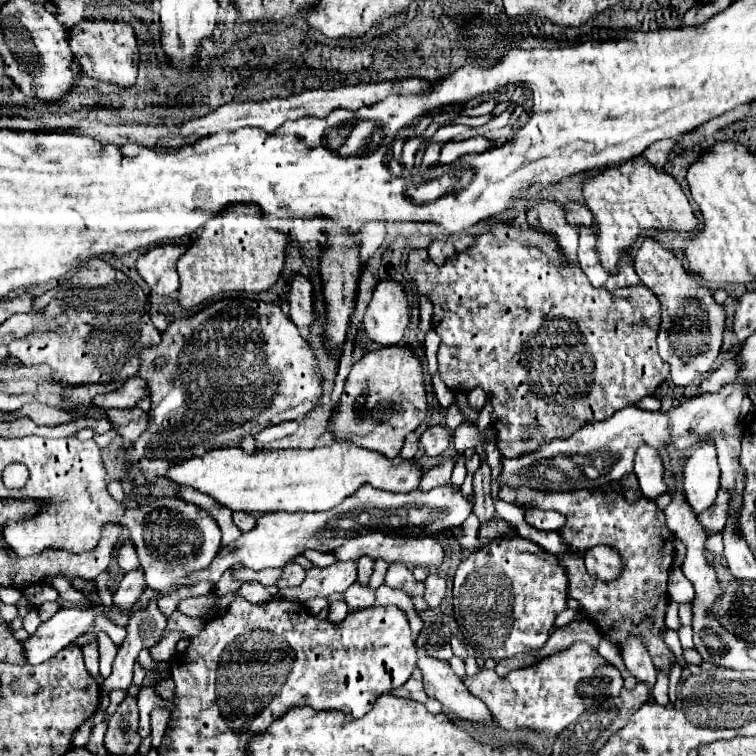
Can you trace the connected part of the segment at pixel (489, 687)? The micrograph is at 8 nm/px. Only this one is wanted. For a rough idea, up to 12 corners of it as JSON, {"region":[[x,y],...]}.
{"region":[[587,643],[499,677],[463,677],[499,727],[555,737],[619,669]]}

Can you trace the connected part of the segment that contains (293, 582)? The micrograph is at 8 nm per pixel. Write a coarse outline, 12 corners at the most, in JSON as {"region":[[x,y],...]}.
{"region":[[299,563],[283,567],[277,587],[297,587],[305,579]]}

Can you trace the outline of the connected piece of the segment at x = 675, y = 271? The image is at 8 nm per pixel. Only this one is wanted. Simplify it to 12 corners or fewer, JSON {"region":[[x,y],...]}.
{"region":[[659,241],[635,273],[663,307],[659,353],[671,379],[705,377],[725,311]]}

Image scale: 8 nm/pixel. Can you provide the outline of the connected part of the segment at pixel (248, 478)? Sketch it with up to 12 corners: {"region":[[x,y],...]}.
{"region":[[353,443],[213,449],[167,477],[233,511],[325,511],[411,493],[415,461]]}

